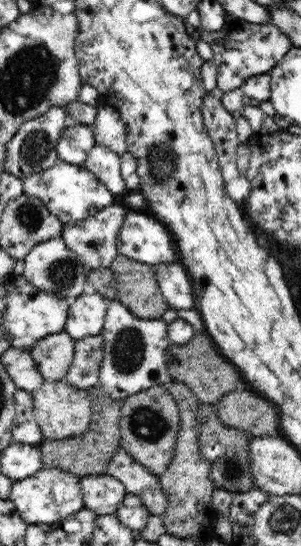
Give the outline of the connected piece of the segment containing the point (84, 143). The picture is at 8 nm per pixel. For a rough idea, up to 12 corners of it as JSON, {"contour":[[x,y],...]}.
{"contour":[[88,124],[68,127],[57,157],[84,166],[96,144]]}

